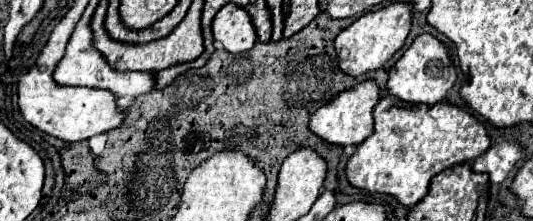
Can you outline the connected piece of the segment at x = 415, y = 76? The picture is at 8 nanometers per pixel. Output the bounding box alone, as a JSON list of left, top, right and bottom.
[387,35,457,105]

